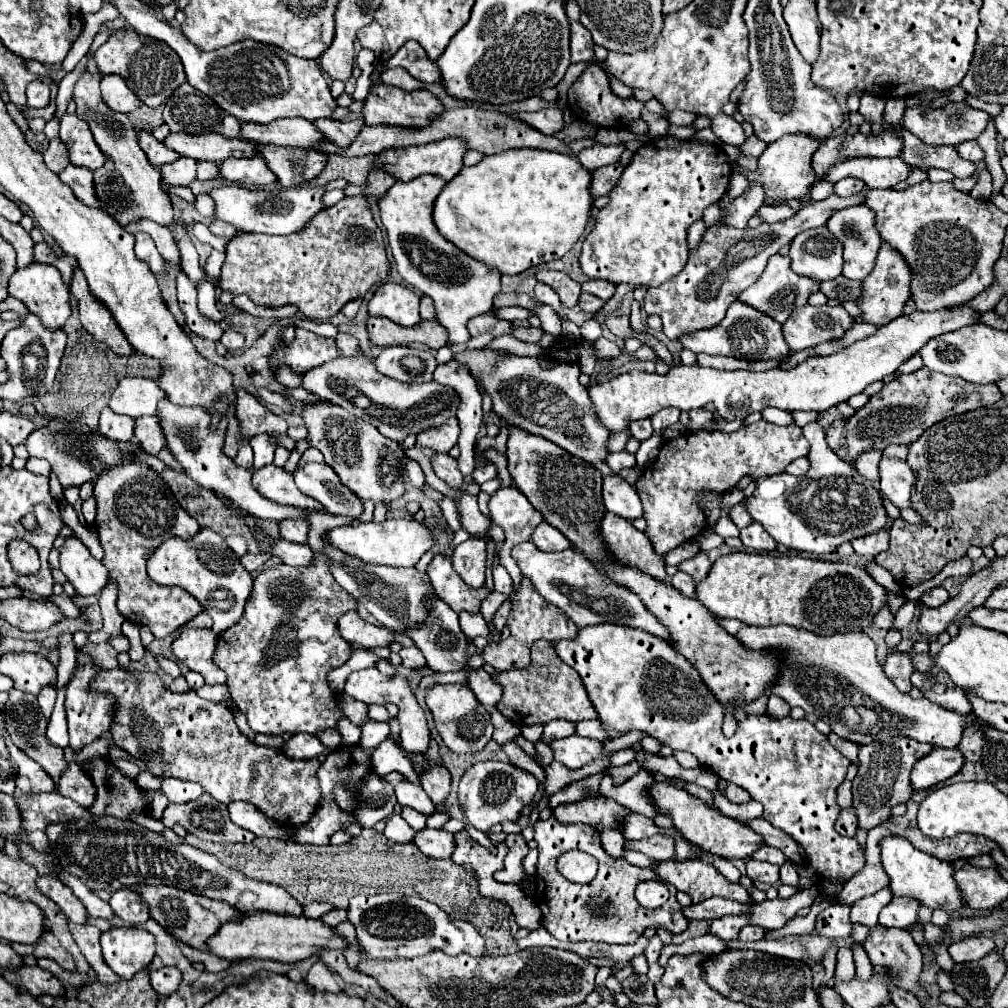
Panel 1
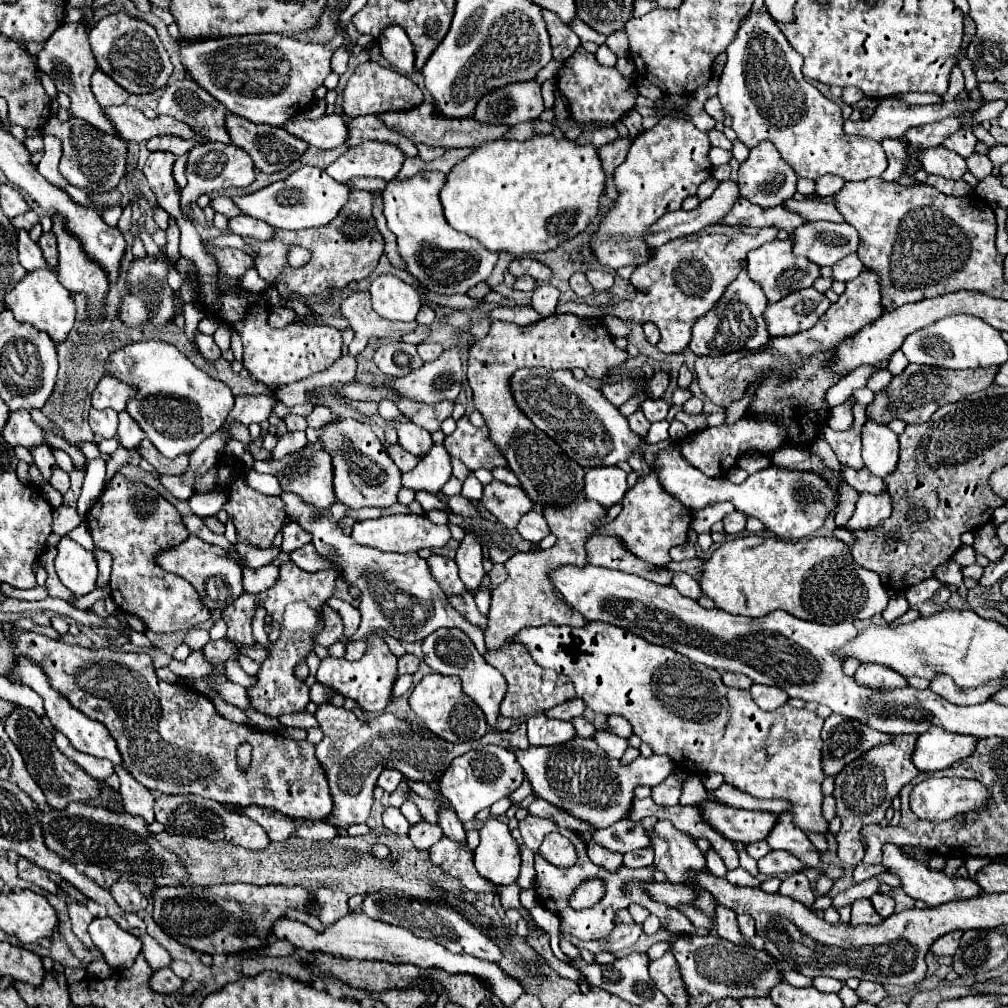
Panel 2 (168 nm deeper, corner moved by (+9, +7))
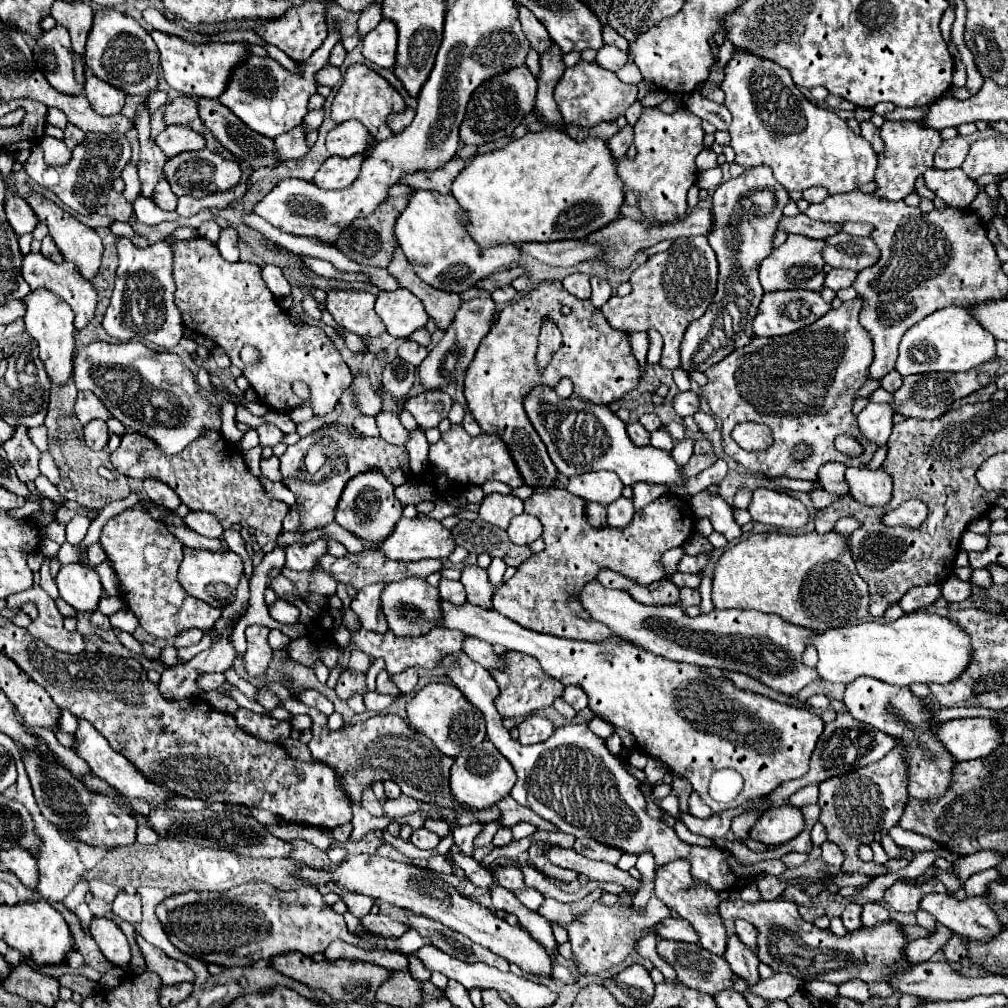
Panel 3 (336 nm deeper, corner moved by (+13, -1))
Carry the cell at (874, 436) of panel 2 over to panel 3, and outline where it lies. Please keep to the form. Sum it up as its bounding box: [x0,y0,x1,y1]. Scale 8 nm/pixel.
[859,403,893,445]

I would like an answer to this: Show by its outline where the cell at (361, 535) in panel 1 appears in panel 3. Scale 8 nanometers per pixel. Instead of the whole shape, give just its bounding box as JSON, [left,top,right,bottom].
[379,517,455,561]

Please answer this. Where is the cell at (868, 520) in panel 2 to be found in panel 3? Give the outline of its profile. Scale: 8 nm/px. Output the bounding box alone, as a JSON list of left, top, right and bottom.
[845,467,891,505]

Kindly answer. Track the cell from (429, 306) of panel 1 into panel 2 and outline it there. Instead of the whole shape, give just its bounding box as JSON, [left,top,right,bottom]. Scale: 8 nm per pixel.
[417,303,435,325]

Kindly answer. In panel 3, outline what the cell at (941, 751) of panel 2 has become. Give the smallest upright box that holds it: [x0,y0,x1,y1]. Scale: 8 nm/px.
[937,717,1003,761]

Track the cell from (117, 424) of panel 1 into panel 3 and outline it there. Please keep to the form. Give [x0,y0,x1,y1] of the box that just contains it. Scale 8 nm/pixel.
[83,419,109,451]

